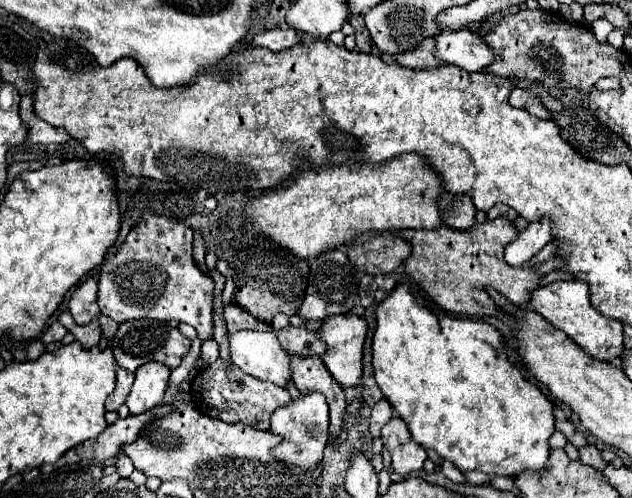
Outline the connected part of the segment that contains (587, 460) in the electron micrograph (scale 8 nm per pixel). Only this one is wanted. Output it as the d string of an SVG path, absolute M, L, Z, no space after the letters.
M585 445L585 447L581 447L579 449L579 461L583 461L585 465L591 465L591 467L595 467L595 469L605 469L605 461L601 459L601 455L599 455L599 451L597 451L597 447L595 445Z

